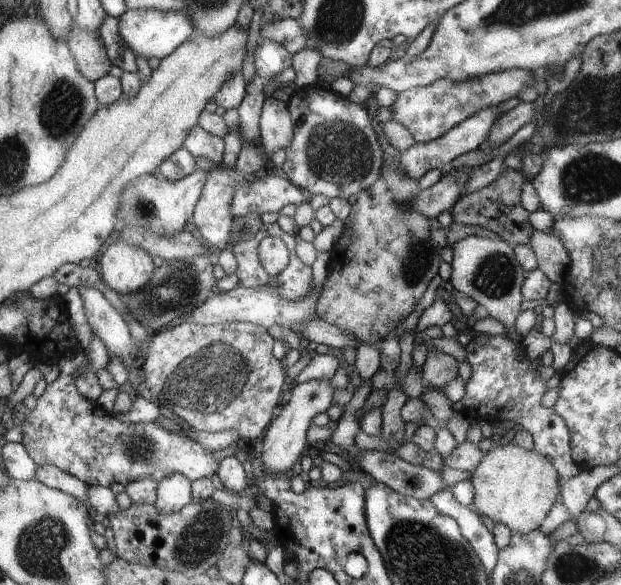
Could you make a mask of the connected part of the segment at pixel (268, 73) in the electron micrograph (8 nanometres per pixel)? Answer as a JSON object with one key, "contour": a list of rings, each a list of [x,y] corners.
{"contour":[[[261,39],[255,50],[255,69],[259,79],[272,82],[278,74],[292,66],[293,55],[289,54],[282,42],[275,42],[271,39]]]}

